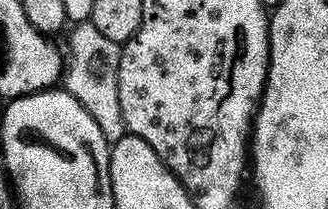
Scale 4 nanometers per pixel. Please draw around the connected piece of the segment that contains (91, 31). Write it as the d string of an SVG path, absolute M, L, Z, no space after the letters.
M90 20L77 23L73 28L66 46L65 68L62 84L68 94L79 100L95 123L101 129L105 143L117 142L127 133L122 120L121 105L118 102L118 64L121 45L106 39Z

